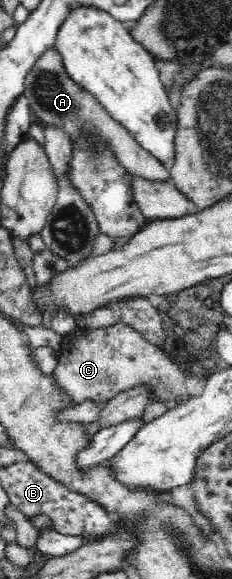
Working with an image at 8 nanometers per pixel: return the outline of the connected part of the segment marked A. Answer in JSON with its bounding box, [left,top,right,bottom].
[24,45,170,182]

